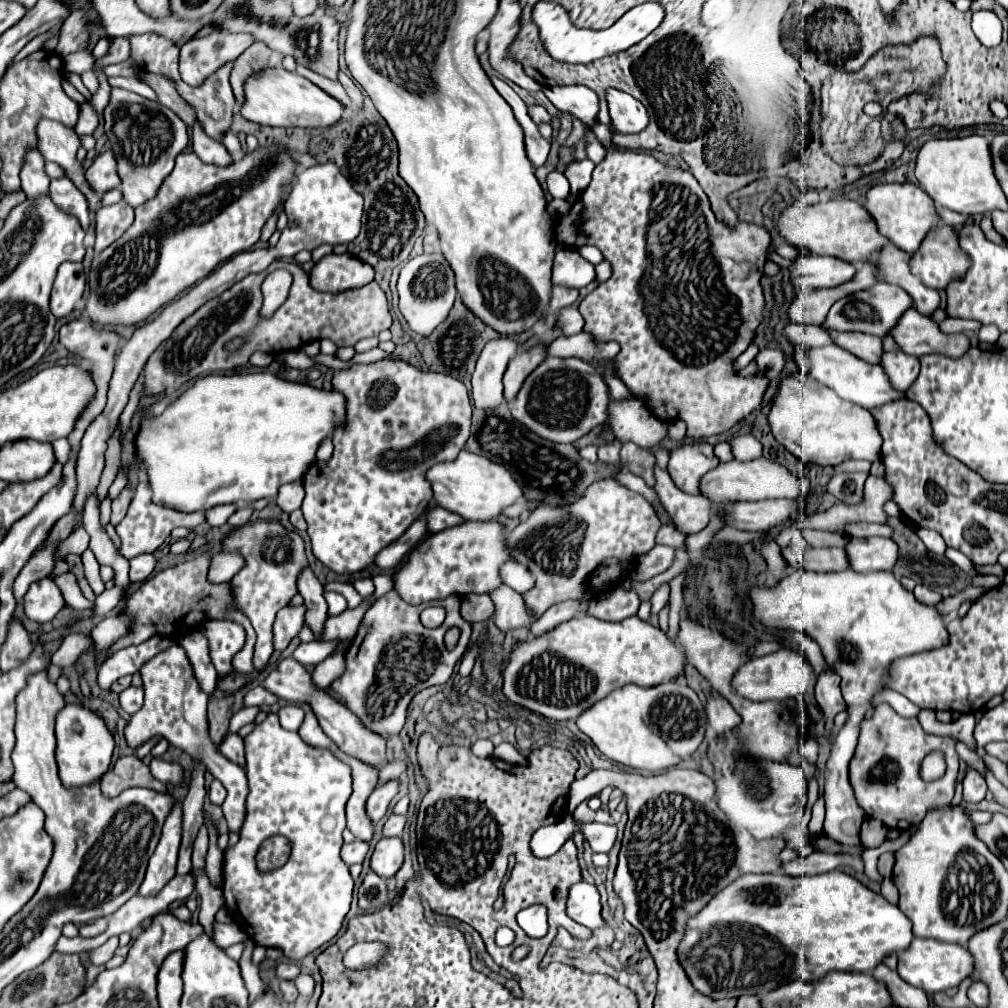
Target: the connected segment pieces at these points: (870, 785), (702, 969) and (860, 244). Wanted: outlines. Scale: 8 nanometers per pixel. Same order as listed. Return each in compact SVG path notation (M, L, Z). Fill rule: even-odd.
M880 704L874 708L872 718L862 722L856 754L850 762L850 784L856 792L860 808L870 818L884 822L892 830L908 830L920 824L930 808L952 802L956 776L958 754L954 750L954 740L926 734L918 718L904 718L890 704ZM932 750L944 752L948 770L944 778L936 782L922 782L918 776L918 766Z
M842 870L800 878L786 874L746 874L718 892L702 912L690 918L678 958L698 992L710 998L740 998L742 994L766 996L796 978L816 982L834 970L870 972L886 956L904 952L912 940L912 924L906 914L880 892L870 890Z
M800 198L782 214L776 216L776 226L782 238L794 244L796 248L808 250L812 254L834 256L850 264L868 262L888 244L888 238L878 232L876 220L870 216L870 212L862 208L860 202L854 200L828 200L810 206Z

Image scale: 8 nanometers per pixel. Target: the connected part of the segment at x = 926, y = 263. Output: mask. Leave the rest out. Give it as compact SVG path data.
M952 226L934 228L910 260L910 272L936 290L946 288L954 276L962 276L966 266L970 266L970 260L958 248L958 236Z

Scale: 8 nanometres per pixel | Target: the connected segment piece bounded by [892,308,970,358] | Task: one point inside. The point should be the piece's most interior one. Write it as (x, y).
(919, 335)

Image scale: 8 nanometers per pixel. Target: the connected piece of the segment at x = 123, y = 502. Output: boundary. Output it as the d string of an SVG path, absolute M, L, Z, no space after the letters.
M128 484L128 486L120 492L120 496L112 500L112 516L110 516L110 522L112 522L114 526L124 518L126 508L128 508L128 504L130 504L132 496L134 496L134 488Z

